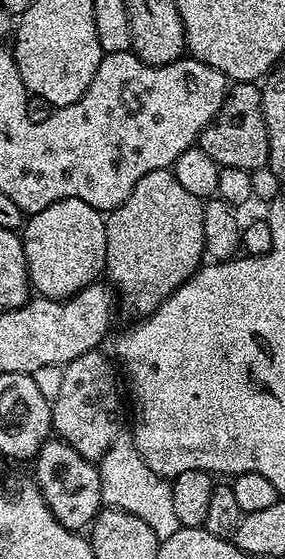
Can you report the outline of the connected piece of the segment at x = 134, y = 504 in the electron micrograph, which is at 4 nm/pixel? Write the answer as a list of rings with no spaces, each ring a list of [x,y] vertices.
[[[122,435],[111,443],[108,451],[101,456],[101,503],[107,509],[122,509],[138,519],[143,519],[151,531],[155,531],[158,542],[171,539],[175,531],[182,529],[175,507],[171,507],[171,484],[166,478],[157,476],[139,455],[132,436]]]

